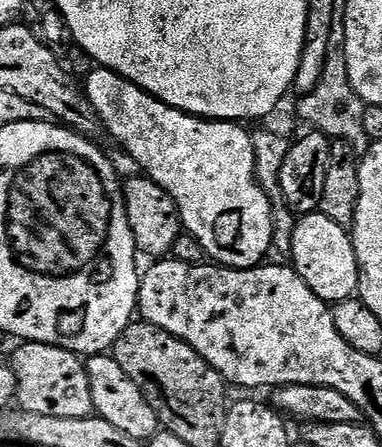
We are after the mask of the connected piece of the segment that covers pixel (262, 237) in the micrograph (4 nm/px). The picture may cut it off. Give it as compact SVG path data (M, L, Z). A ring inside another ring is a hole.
M96 66L87 75L85 94L98 115L100 124L121 146L127 155L140 167L142 174L151 179L173 201L179 210L183 231L197 237L204 256L216 264L237 271L257 267L273 251L273 217L270 199L255 179L254 141L252 132L235 121L200 119L198 115L187 115L175 107L153 97L133 81L121 77L108 67Z

